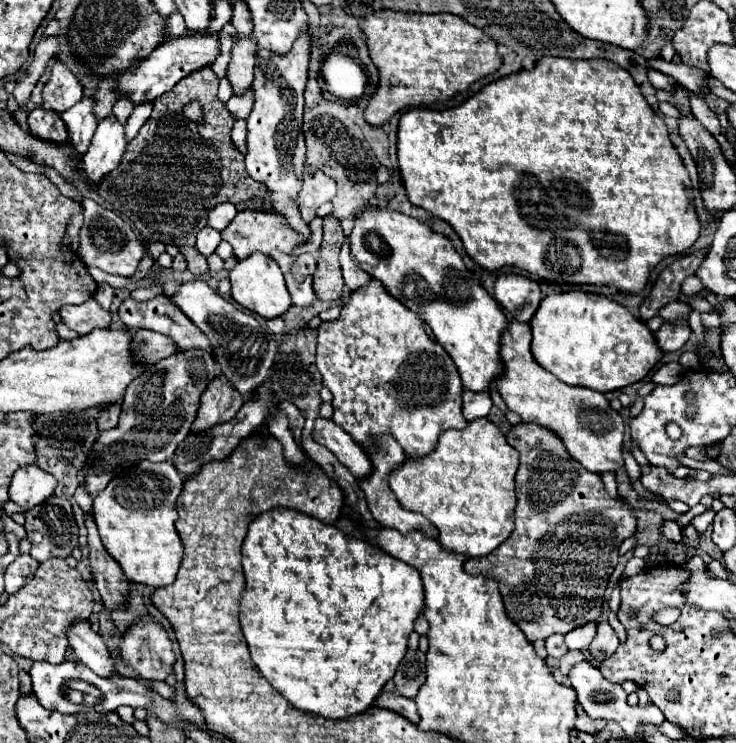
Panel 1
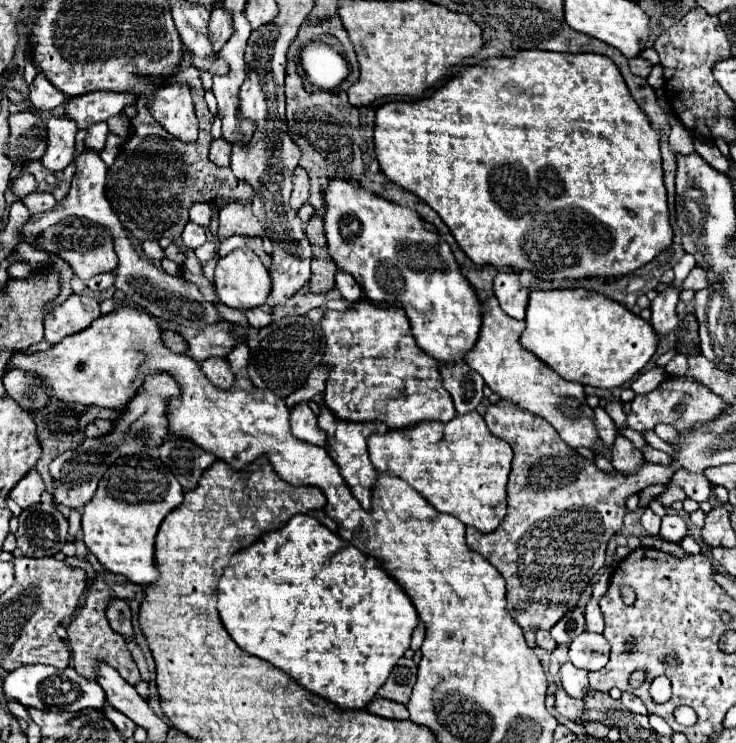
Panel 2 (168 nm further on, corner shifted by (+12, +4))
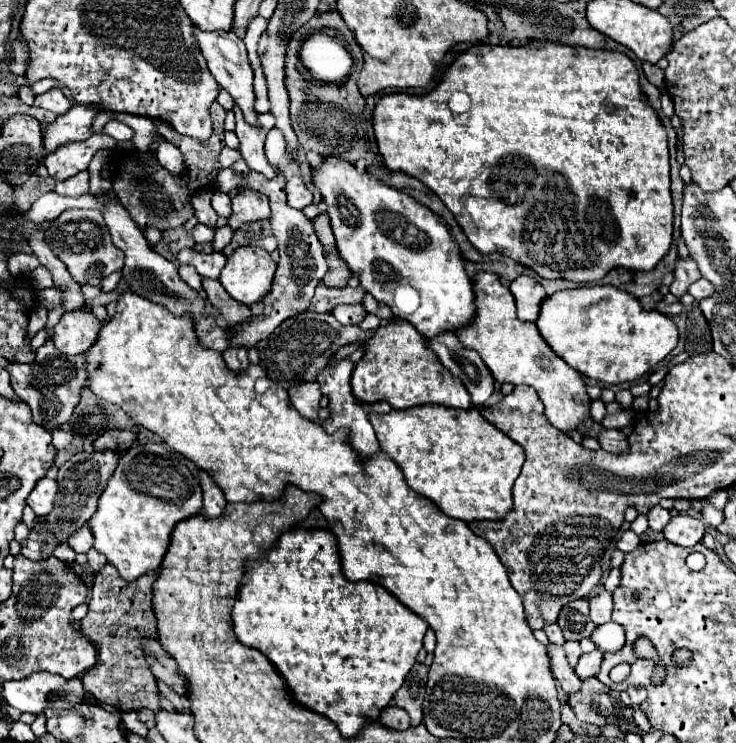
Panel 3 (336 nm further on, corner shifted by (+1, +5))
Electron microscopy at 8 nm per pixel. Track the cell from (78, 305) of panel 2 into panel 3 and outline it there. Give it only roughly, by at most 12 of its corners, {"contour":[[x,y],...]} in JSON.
{"contour":[[83,306],[61,316],[53,342],[83,354],[103,322]]}

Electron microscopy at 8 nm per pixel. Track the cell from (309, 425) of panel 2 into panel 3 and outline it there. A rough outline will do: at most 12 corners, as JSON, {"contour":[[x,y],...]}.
{"contour":[[317,382],[289,390],[303,418],[319,422],[321,388]]}

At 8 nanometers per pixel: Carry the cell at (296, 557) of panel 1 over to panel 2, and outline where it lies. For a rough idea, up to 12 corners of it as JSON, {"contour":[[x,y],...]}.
{"contour":[[308,515],[232,557],[244,653],[364,709],[412,601]]}

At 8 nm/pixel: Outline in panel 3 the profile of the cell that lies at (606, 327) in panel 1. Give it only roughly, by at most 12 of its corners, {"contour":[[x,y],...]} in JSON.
{"contour":[[615,286],[559,290],[535,324],[579,374],[639,380],[677,326]]}

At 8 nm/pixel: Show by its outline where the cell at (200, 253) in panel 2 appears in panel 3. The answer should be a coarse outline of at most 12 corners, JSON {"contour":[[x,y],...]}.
{"contour":[[229,226],[215,230],[213,250],[221,252],[233,238]]}

